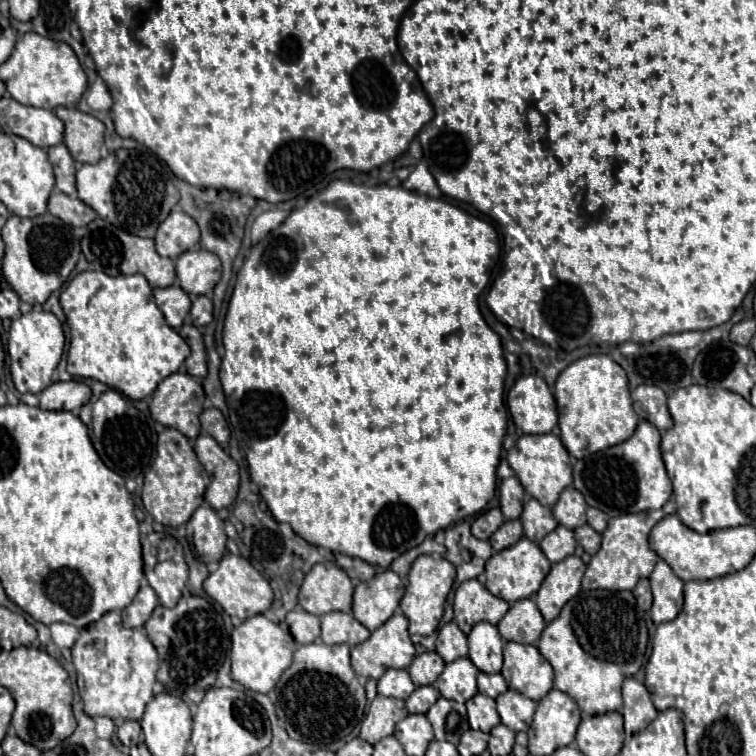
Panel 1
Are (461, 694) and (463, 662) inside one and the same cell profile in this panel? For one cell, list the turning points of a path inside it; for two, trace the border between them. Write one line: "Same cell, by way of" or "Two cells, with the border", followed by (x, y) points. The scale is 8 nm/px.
Same cell, by way of (452, 688), (455, 675)

